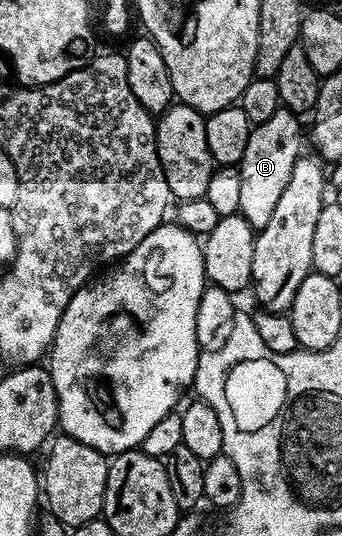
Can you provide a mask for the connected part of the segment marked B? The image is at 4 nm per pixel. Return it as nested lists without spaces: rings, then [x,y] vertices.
[[[282,106],[277,109],[267,122],[256,125],[250,131],[247,138],[247,150],[243,150],[243,158],[240,162],[241,183],[239,197],[239,214],[255,230],[267,226],[271,213],[275,211],[275,205],[291,178],[291,170],[295,166],[297,157],[302,155],[301,148],[301,124],[298,113],[290,112]]]

